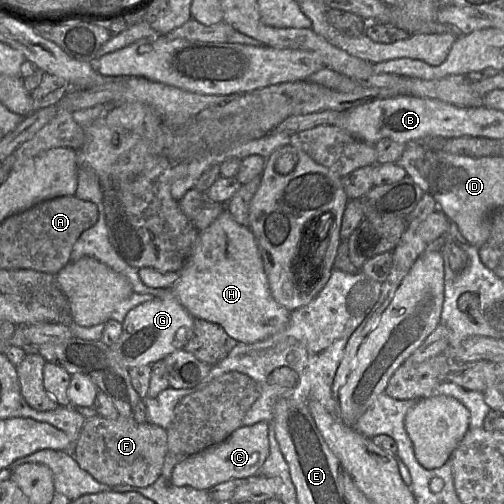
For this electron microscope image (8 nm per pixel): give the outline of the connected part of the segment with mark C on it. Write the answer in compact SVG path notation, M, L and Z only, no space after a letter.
M258 422L236 429L225 441L213 445L178 463L173 471L174 486L190 486L199 490L210 490L219 483L232 479L247 479L258 475L269 454L268 422Z

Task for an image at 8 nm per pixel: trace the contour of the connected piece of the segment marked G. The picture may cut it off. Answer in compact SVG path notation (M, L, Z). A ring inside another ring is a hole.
M171 293L166 297L154 297L131 309L122 324L119 339L110 350L115 360L127 370L142 365L152 365L172 352L182 349L190 339L195 318Z

